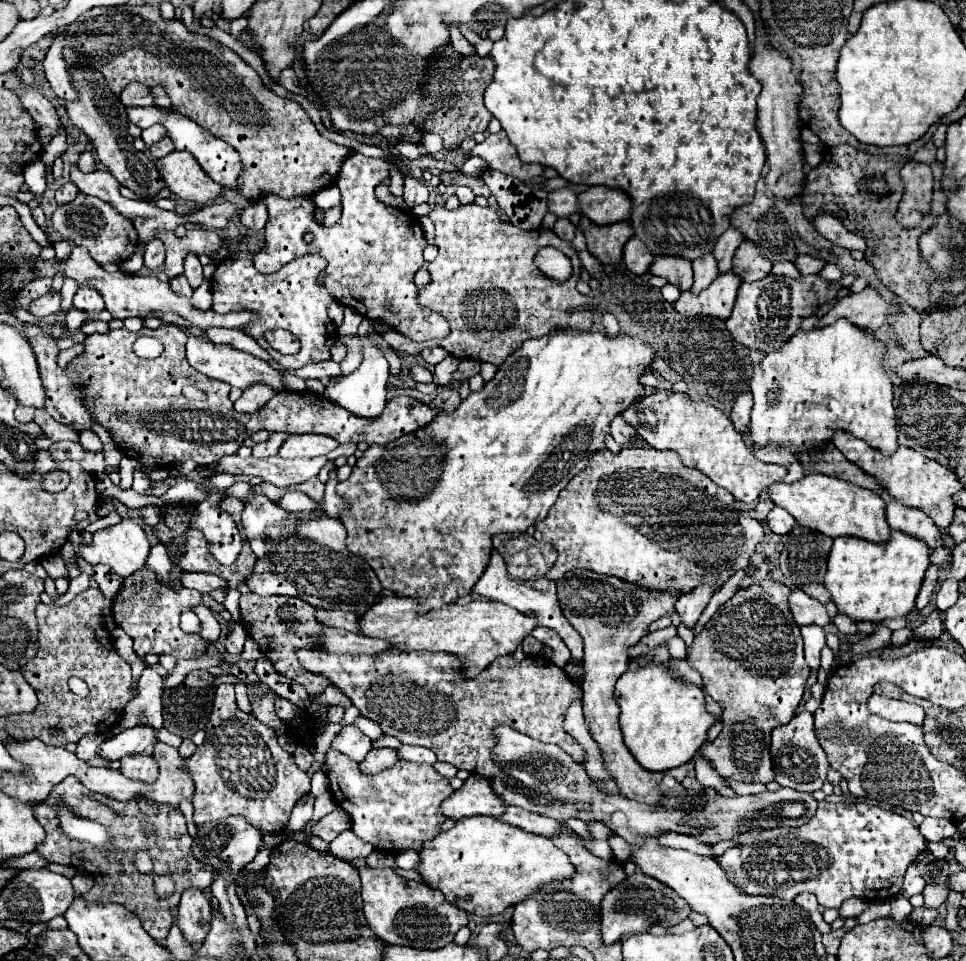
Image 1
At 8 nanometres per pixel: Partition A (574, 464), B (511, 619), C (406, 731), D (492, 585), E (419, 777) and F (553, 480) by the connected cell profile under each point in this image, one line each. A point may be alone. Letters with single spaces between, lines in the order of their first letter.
A F
B
C
D
E

